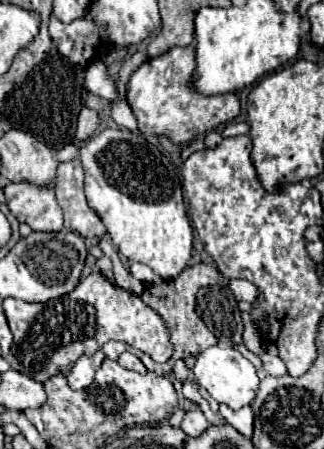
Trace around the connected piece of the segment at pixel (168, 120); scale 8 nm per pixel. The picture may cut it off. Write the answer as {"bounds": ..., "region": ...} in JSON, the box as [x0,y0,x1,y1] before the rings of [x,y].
{"bounds":[127,48,239,146],"region":[[[171,48],[169,52],[145,60],[129,80],[127,102],[137,116],[139,130],[143,134],[167,136],[171,142],[185,146],[195,136],[215,130],[219,124],[227,124],[239,114],[239,100],[235,94],[223,94],[205,98],[197,94],[189,82],[193,78],[193,48]]]}

